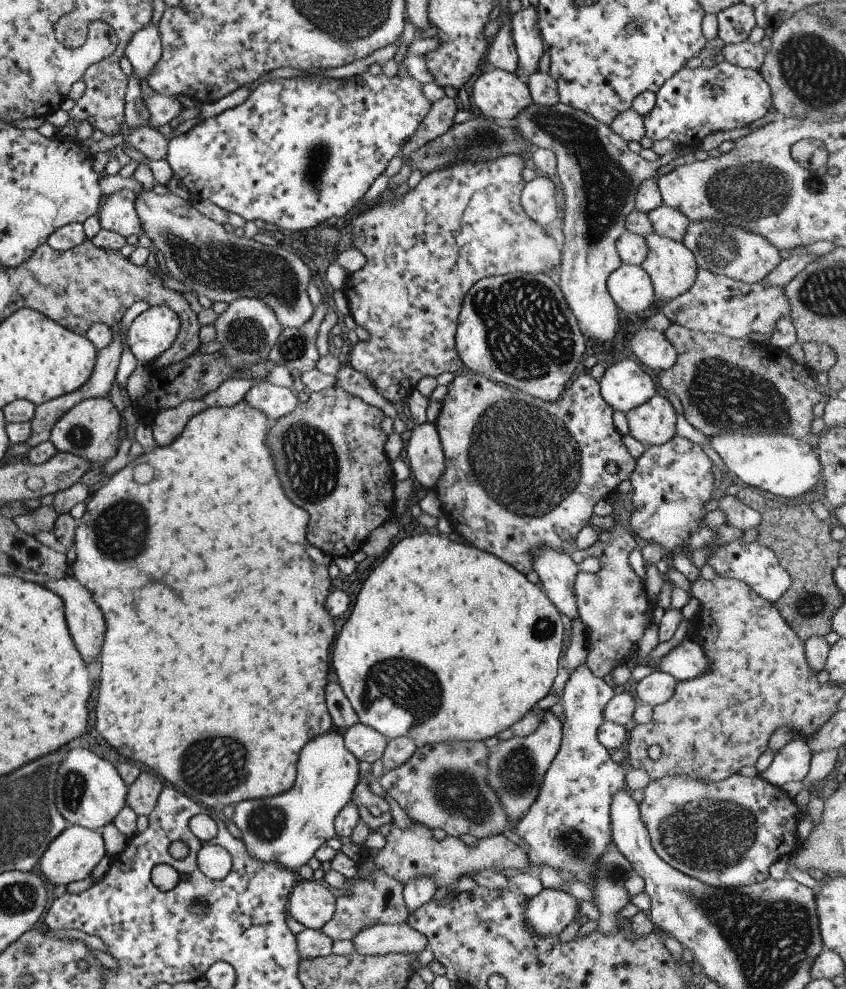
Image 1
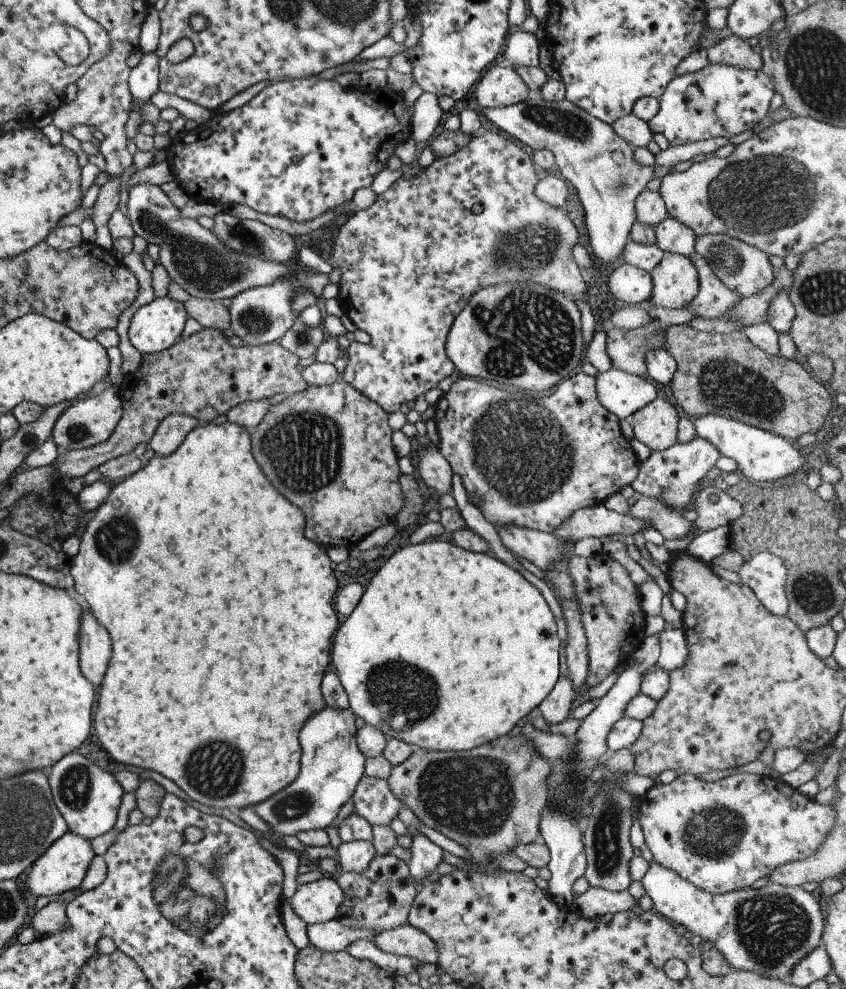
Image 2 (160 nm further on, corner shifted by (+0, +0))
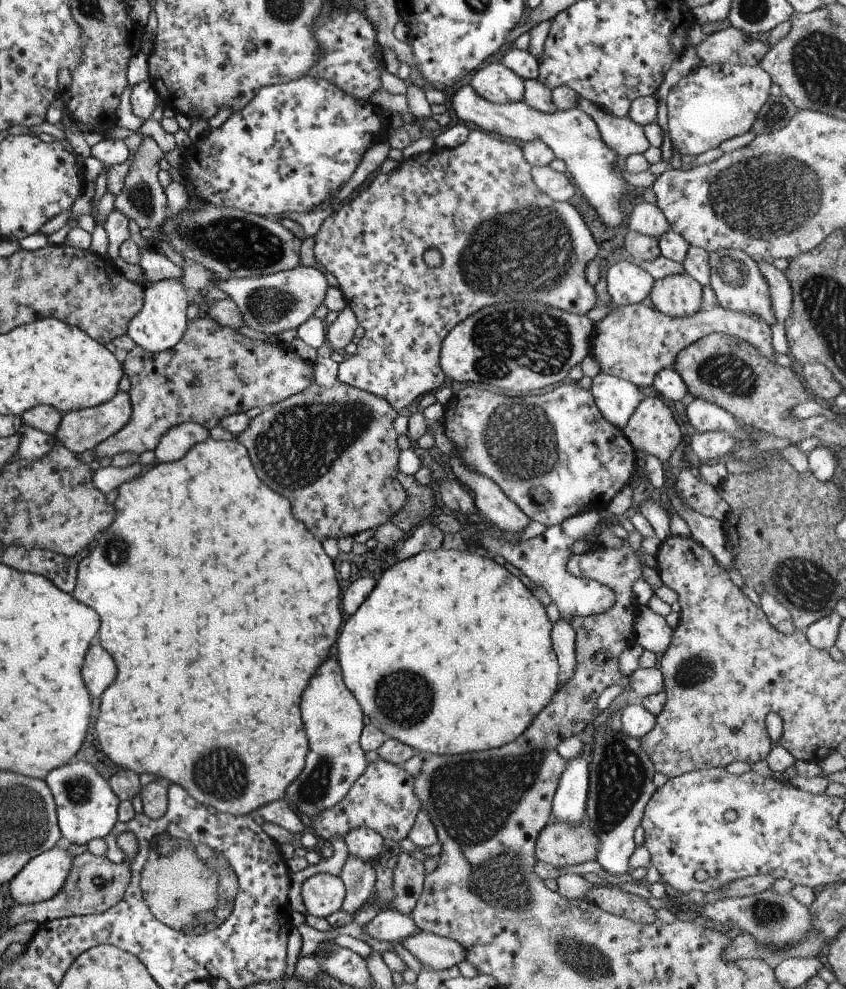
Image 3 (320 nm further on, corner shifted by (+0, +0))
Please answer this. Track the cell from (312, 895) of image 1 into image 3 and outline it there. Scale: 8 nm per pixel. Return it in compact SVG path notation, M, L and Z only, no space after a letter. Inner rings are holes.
M315 873L301 884L300 896L307 914L325 919L340 910L344 884L339 875Z

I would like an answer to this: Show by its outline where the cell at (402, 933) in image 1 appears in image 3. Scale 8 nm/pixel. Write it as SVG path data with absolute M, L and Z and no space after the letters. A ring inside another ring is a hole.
M419 932L400 941L425 968L434 971L447 970L465 958L465 949L455 942L429 932Z

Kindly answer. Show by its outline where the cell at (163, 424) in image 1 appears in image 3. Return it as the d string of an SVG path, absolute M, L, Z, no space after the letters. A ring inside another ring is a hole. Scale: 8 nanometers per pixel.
M183 423L168 429L154 448L155 463L178 461L195 444L209 438L208 429L197 423Z

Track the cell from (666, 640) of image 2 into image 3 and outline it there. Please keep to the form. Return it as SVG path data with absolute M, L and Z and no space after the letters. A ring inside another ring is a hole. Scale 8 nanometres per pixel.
M638 605L635 608L632 627L633 643L639 644L644 651L664 653L671 640L672 629L663 617L651 611L647 605Z

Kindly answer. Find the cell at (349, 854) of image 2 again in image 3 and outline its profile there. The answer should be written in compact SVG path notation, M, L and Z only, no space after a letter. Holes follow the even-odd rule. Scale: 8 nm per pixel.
M349 855L338 875L344 884L340 910L353 916L370 898L375 888L376 874L372 862Z

